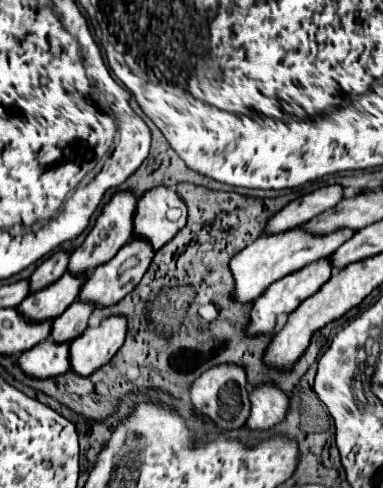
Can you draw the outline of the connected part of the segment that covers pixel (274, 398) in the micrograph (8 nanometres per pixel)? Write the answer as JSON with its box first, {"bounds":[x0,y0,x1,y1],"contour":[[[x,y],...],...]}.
{"bounds":[246,385,288,431],"contour":[[[262,385],[250,393],[250,403],[252,411],[246,421],[246,427],[250,431],[268,431],[280,421],[284,421],[286,411],[288,411],[288,399],[286,395],[272,387],[272,385]]]}

